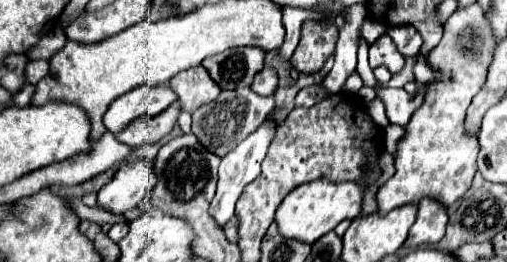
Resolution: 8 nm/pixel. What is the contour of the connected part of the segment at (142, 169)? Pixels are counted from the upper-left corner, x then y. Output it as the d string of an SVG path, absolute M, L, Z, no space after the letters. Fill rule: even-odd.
M152 160L128 162L122 164L114 178L98 192L98 202L114 214L124 214L138 206L154 186L156 174Z

